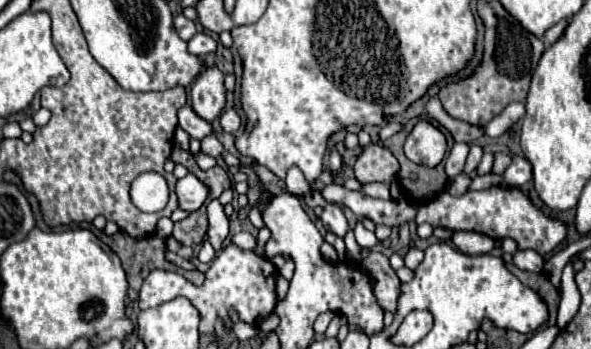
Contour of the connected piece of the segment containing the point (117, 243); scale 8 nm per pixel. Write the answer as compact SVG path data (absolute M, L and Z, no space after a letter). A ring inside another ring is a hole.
M97 230L97 236L121 258L123 268L127 272L127 282L129 282L129 300L137 300L139 296L139 288L143 284L143 280L147 278L149 272L161 268L161 270L171 270L177 272L181 276L185 276L187 280L191 280L193 284L203 284L205 276L199 270L183 270L171 262L165 260L165 242L159 236L147 236L143 240L139 238L131 238L125 232L117 232L113 236L107 236L103 232Z

